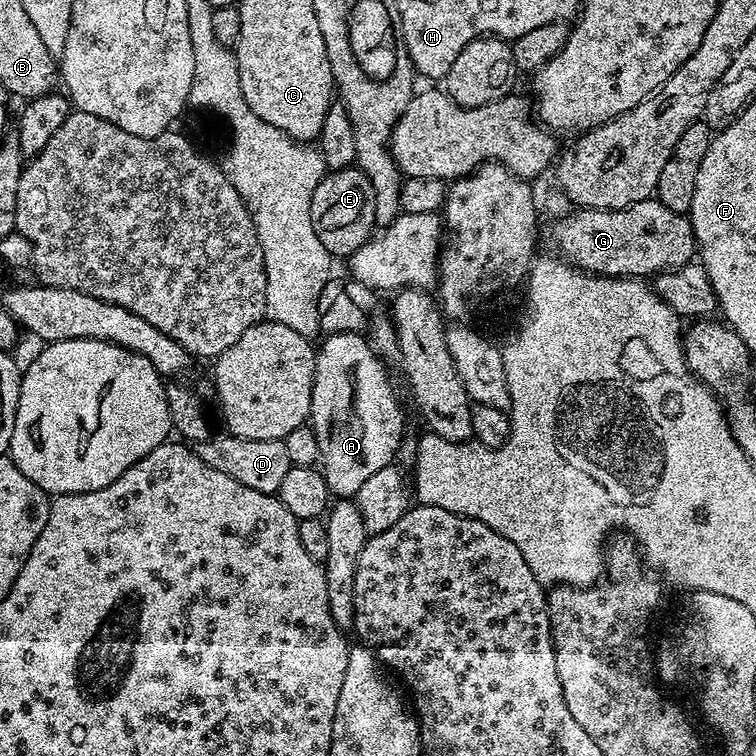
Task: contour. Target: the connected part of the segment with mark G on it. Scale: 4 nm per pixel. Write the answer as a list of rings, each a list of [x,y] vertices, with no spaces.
[[[655,198],[635,202],[624,209],[581,207],[572,211],[551,221],[548,244],[559,259],[582,272],[617,278],[652,278],[670,268],[693,263],[697,255],[691,219],[683,212],[662,206]]]

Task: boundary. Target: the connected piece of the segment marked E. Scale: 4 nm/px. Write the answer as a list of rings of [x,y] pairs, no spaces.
[[[355,166],[329,171],[320,181],[310,198],[310,222],[314,234],[333,258],[351,258],[374,234],[374,186],[362,169]]]

